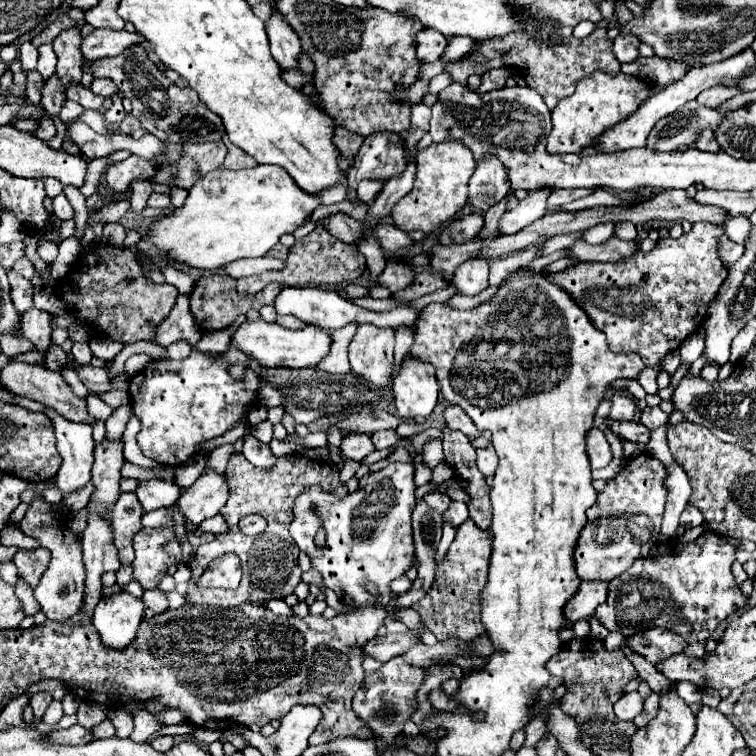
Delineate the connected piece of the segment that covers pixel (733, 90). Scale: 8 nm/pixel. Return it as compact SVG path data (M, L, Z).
M718 85L701 92L696 100L702 106L721 108L723 103L733 98L733 96L737 96L737 94L741 94L741 88L737 88L737 86Z

